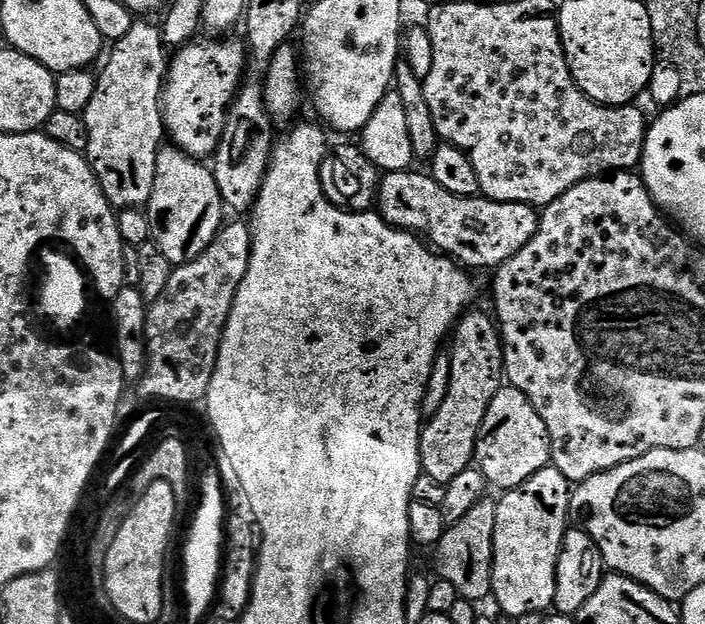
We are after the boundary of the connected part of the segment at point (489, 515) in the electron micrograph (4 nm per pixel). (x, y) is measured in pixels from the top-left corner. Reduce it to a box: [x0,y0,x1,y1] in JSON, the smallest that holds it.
[434,498,497,602]

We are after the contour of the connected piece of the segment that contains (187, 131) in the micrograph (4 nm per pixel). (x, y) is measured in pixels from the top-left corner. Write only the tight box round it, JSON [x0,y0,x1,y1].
[162,39,246,158]

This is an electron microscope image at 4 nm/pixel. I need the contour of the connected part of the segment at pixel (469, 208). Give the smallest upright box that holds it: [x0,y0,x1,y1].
[378,171,540,270]

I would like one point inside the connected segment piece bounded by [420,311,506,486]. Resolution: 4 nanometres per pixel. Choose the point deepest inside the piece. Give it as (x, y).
(448, 440)

